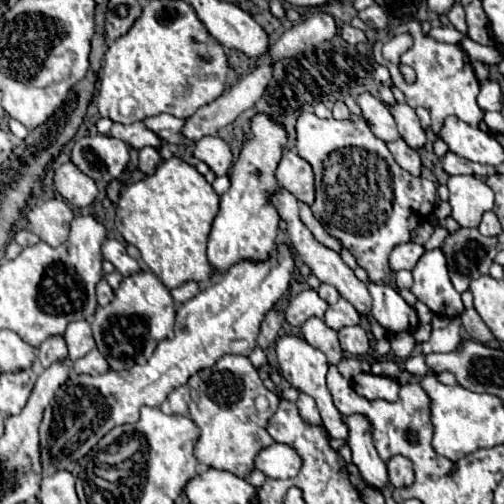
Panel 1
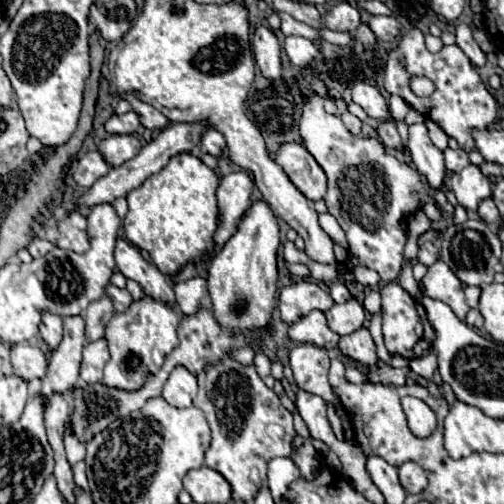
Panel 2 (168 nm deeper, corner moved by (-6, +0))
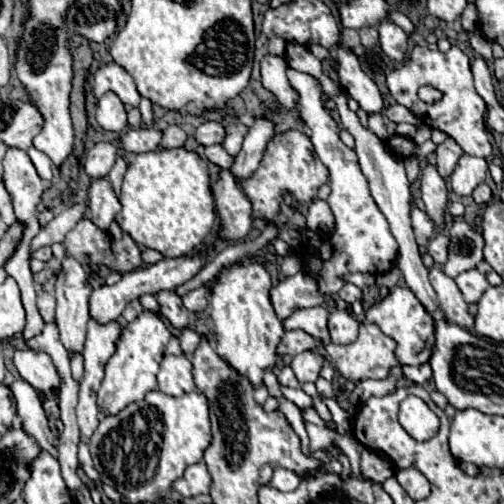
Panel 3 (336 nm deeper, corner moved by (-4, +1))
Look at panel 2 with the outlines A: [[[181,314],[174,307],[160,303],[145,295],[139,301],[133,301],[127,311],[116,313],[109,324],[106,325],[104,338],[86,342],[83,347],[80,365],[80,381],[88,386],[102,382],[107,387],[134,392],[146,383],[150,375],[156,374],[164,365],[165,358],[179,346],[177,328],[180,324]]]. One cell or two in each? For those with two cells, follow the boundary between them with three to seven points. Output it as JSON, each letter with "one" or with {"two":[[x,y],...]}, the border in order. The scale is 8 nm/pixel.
{"A":{"two":[[104,337],[107,341],[109,357],[103,367],[102,381]]}}

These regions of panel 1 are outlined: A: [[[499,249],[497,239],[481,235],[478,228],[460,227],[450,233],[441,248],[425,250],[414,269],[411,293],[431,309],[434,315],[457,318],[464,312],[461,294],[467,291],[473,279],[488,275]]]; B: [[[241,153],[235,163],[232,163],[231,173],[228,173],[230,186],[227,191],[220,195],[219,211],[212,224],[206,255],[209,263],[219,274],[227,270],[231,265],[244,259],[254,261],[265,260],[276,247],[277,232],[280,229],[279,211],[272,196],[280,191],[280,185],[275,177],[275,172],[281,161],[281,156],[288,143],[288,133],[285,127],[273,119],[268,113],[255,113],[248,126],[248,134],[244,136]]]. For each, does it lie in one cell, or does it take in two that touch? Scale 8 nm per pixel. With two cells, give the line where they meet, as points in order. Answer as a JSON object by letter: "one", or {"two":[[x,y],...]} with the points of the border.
{"A":{"two":[[441,248],[446,258],[450,283],[460,294]]},"B":"one"}

